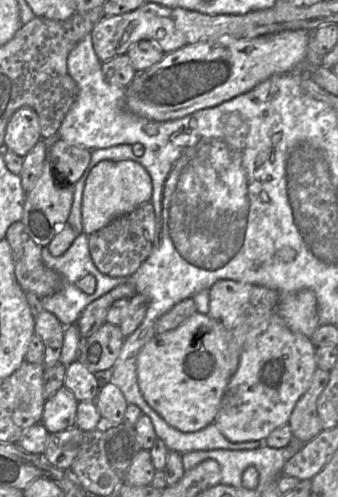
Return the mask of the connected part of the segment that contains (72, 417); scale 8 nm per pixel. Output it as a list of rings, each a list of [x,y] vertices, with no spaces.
[[[62,386],[45,401],[41,424],[48,433],[56,433],[76,426],[78,401],[73,393]]]

